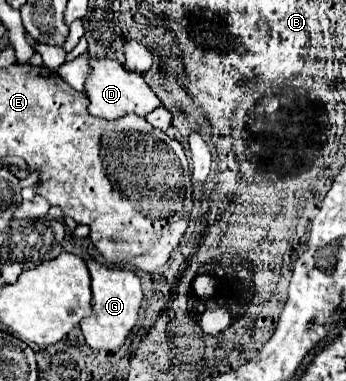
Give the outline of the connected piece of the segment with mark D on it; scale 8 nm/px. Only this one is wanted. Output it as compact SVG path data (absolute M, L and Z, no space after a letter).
M92 58L90 60L90 68L92 68L92 74L86 80L86 94L90 98L90 112L94 116L104 118L104 120L114 120L114 118L126 116L126 114L146 116L154 108L162 106L160 100L150 90L150 86L146 84L146 80L142 78L142 74L136 74L136 72L126 70L116 60Z

